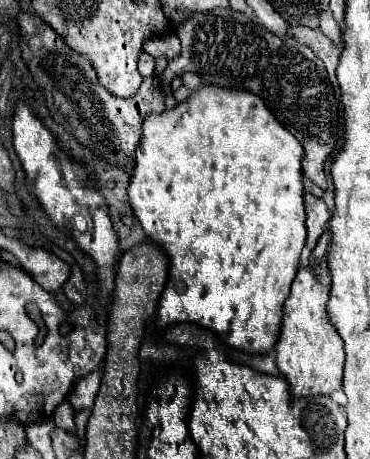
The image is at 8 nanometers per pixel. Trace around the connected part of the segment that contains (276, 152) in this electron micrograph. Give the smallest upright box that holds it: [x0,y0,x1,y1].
[129,84,305,354]

